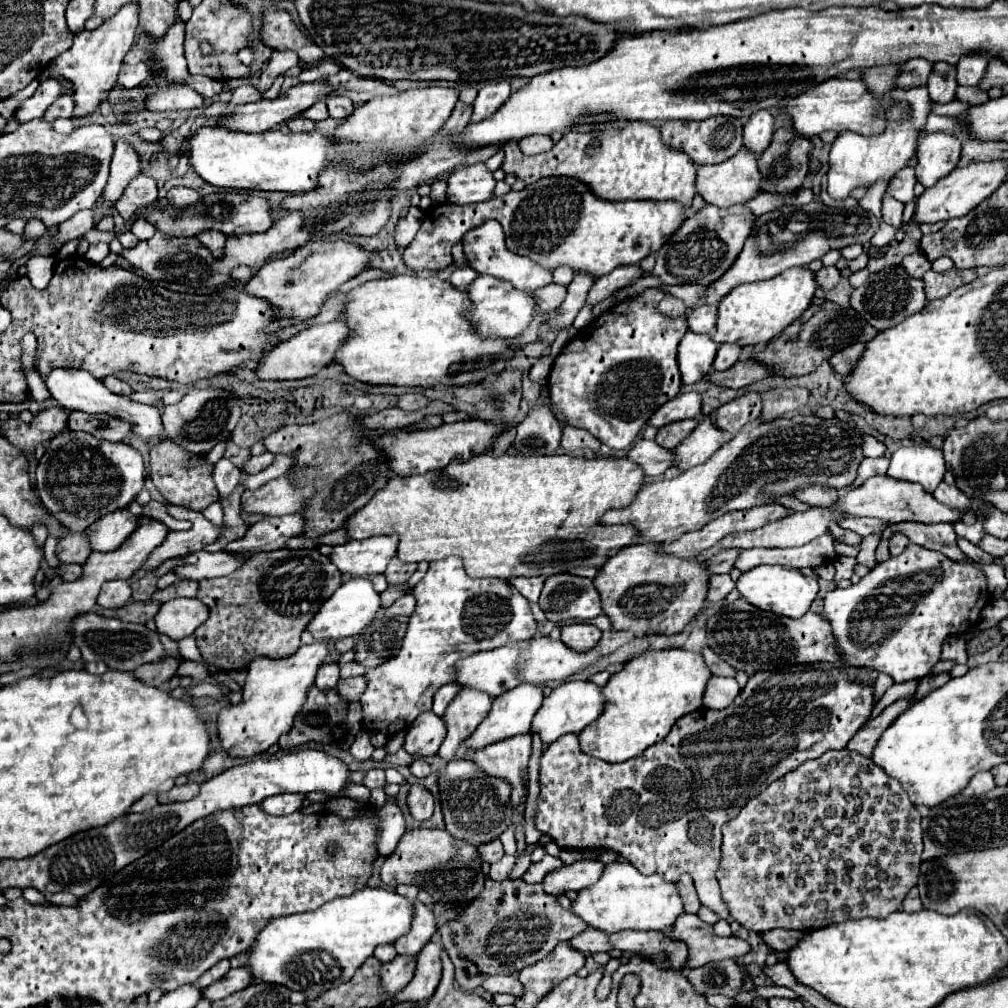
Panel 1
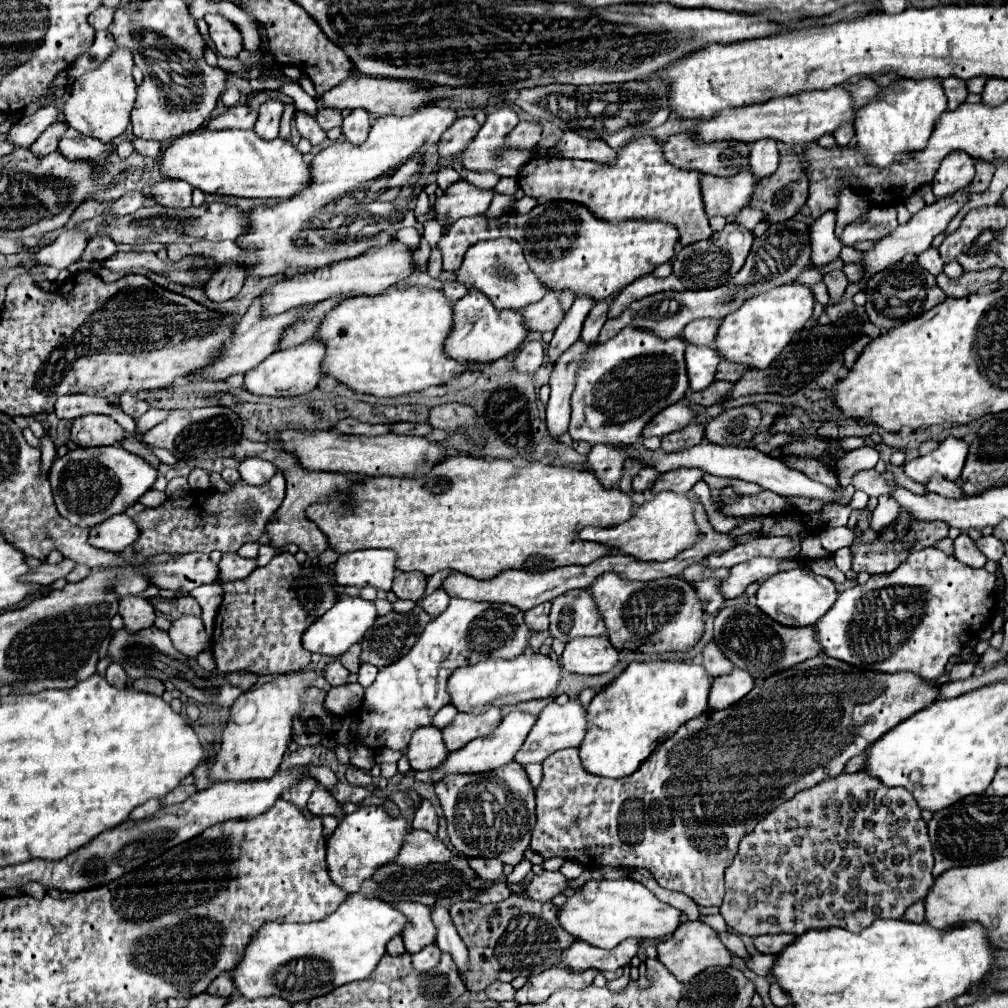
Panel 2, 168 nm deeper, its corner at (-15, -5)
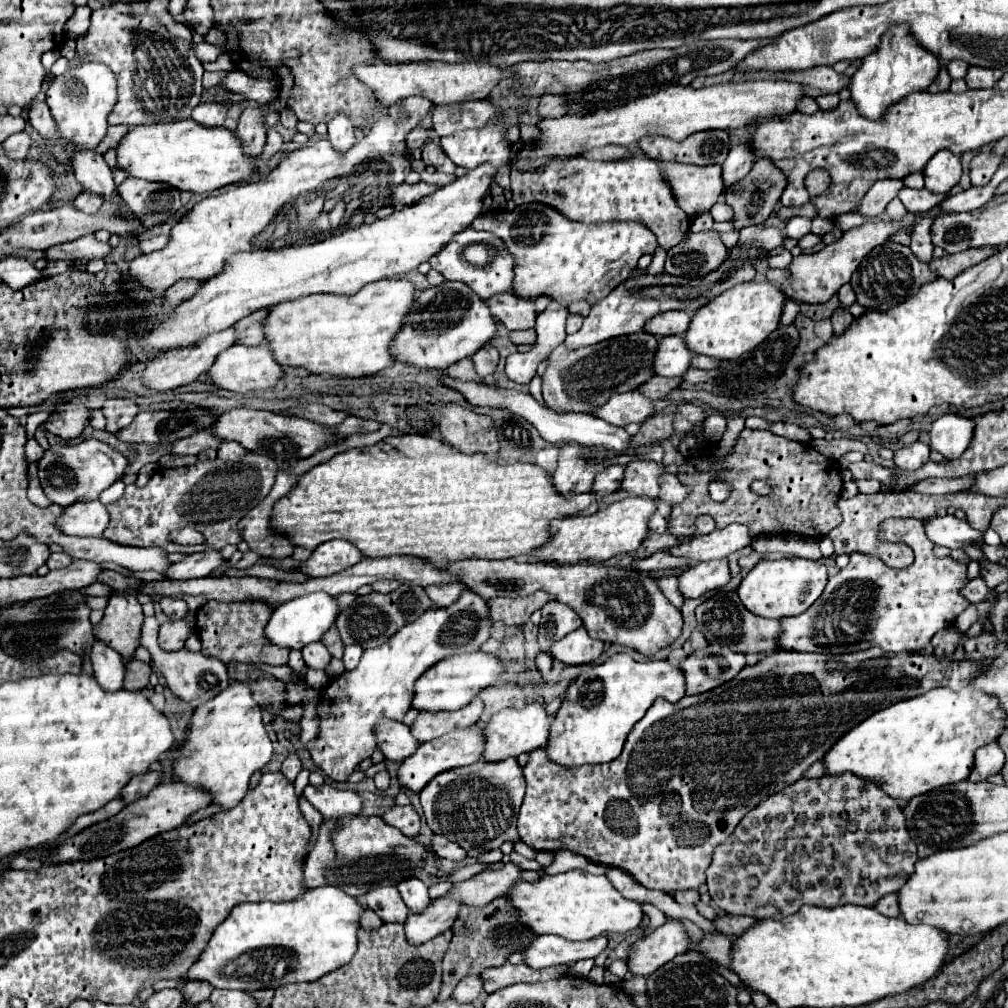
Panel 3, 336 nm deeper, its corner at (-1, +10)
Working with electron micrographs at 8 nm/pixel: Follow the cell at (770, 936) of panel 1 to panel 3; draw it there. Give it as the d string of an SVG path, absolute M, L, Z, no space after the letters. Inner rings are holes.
M720 915L714 925L720 933L728 937L740 937L744 931L748 931L756 923L754 917L740 917L740 915Z

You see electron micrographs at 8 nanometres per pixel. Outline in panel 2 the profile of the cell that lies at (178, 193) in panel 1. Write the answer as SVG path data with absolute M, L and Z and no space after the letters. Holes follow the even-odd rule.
M162 180L152 186L150 196L160 206L170 206L170 208L192 206L192 188L182 180Z

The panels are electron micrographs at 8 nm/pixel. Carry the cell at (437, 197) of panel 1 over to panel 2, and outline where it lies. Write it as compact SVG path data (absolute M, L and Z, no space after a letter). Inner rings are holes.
M442 166L442 168L438 168L438 186L442 188L442 190L446 190L450 184L454 184L454 182L458 182L460 180L460 176L458 176L458 172L452 168L452 166Z

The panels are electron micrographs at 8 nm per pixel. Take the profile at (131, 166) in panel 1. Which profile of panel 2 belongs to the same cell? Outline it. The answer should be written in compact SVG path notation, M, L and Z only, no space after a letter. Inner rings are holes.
M98 236L94 240L88 242L88 248L84 250L84 256L80 256L80 260L76 264L72 264L70 272L76 274L78 270L88 270L92 262L102 262L110 256L114 256L118 250L116 250L116 244L112 242L112 238L108 236Z

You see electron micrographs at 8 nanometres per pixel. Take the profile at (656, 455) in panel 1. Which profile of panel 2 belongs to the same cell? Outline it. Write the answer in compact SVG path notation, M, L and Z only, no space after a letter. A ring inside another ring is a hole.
M644 466L644 468L632 478L632 490L634 490L634 492L644 492L644 490L652 488L652 484L654 484L656 478L658 478L658 472L652 470L652 468L648 468L648 466Z

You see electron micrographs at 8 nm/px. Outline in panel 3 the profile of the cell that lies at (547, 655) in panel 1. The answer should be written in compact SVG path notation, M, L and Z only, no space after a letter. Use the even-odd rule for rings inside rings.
M462 653L454 657L446 657L432 665L418 681L414 693L414 707L420 711L456 711L468 705L482 689L494 685L498 677L504 673L504 661L492 653Z

